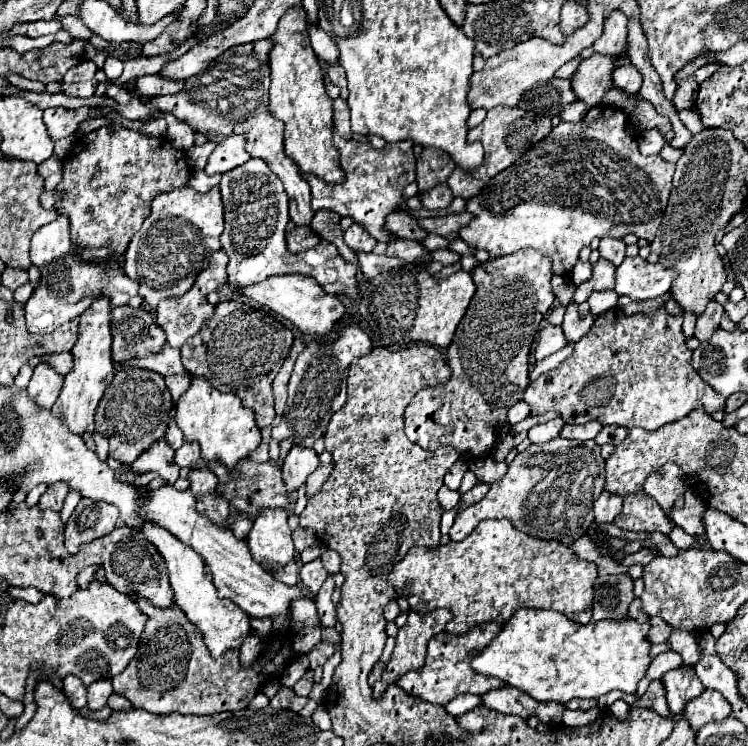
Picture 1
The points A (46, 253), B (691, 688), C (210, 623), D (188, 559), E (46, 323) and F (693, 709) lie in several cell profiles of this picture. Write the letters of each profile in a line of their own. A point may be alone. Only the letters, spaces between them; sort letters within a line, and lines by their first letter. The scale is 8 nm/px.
A
B
C D
E
F

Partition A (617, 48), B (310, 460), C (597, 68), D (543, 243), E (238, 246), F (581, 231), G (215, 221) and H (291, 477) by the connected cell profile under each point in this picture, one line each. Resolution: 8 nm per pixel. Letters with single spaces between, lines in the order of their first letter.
A
B H
C
D F
E
G

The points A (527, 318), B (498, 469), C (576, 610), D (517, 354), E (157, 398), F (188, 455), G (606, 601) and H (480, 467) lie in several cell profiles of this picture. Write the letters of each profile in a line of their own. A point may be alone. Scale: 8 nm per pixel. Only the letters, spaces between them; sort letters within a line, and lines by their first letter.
A D
B H
C
E
F
G

